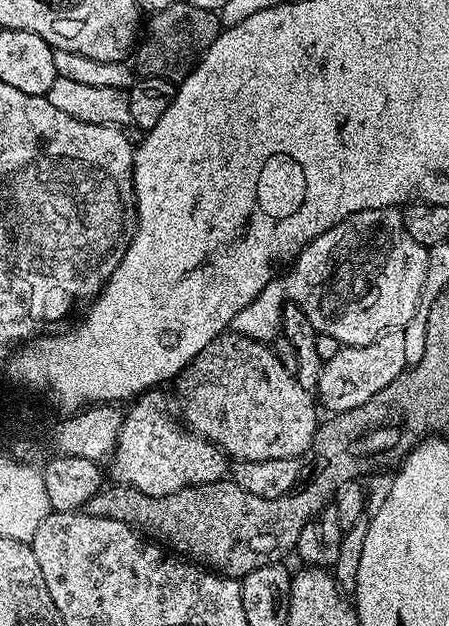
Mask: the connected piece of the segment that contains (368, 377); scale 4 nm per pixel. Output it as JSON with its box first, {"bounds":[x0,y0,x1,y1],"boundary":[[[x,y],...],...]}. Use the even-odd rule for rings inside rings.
{"bounds":[316,334,405,413],"boundary":[[[396,334],[383,335],[370,345],[344,346],[339,349],[330,360],[329,358],[322,364],[322,368],[317,376],[316,394],[320,404],[329,409],[328,412],[342,413],[343,411],[354,410],[355,407],[362,406],[368,399],[374,397],[383,387],[393,382],[395,377],[405,369],[403,363],[403,343]]]}

